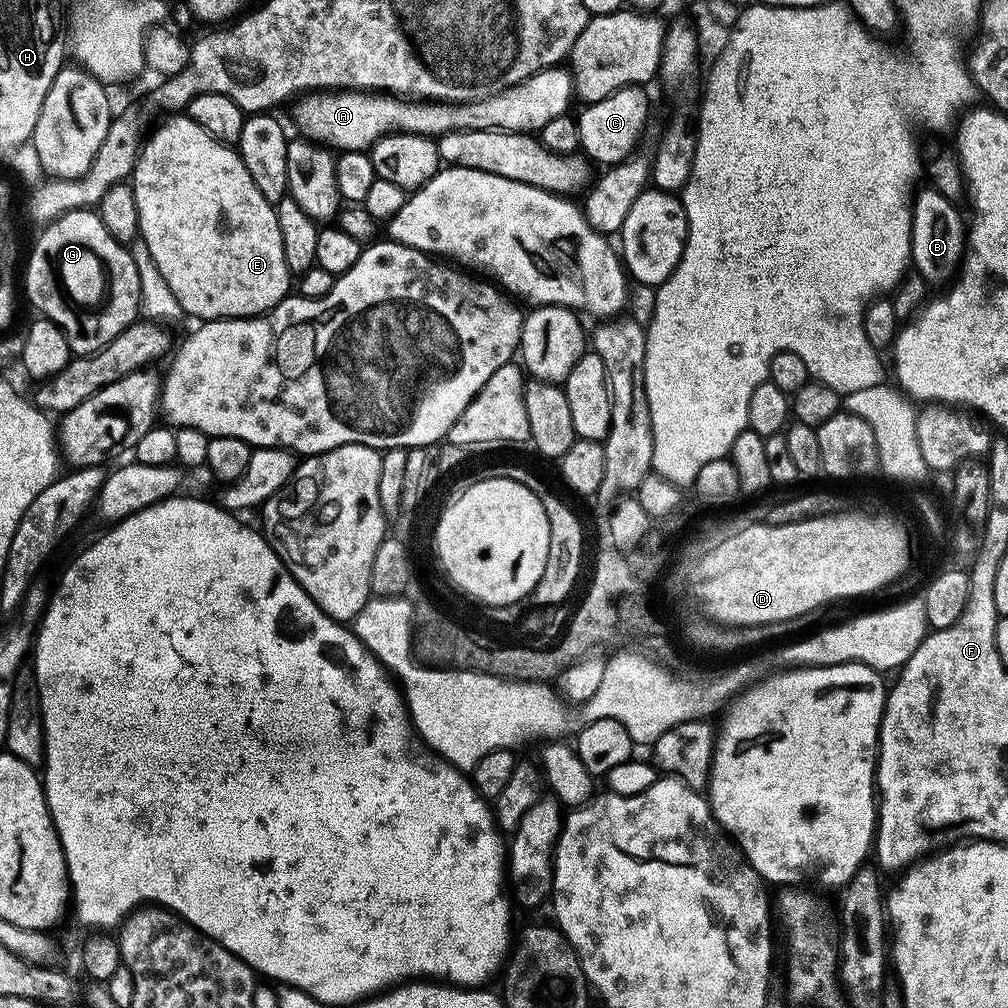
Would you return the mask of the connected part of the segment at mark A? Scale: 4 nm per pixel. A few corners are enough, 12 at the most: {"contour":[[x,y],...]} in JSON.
{"contour":[[543,68],[465,104],[324,90],[296,104],[301,137],[349,152],[393,132],[536,134],[574,100]]}

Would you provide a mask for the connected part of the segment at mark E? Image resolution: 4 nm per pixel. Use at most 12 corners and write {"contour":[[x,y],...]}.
{"contour":[[186,114],[130,177],[143,247],[197,321],[290,292],[275,207]]}

